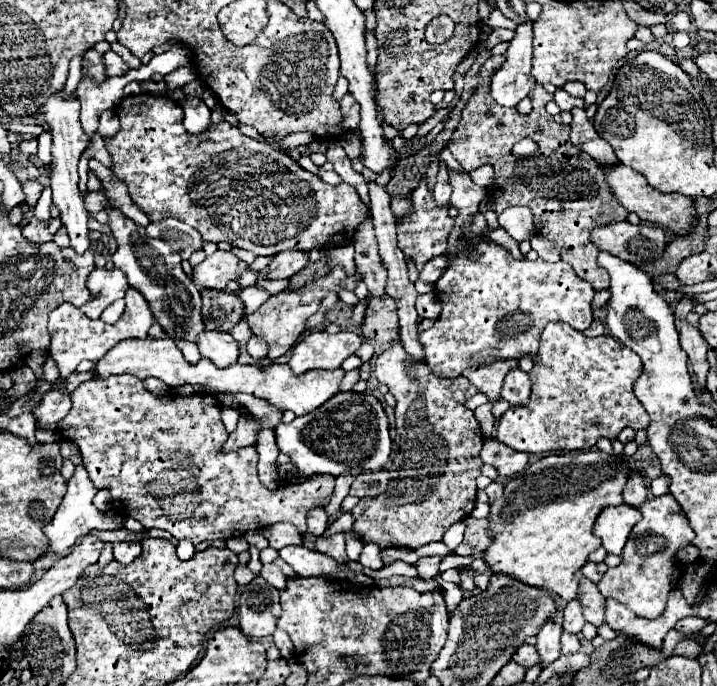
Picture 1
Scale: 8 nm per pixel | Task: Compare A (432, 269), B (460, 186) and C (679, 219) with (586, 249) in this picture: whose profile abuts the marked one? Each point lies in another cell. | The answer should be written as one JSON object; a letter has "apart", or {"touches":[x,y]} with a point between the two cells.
{"A":"apart","B":{"touches":[578,275]},"C":{"touches":[610,191]}}

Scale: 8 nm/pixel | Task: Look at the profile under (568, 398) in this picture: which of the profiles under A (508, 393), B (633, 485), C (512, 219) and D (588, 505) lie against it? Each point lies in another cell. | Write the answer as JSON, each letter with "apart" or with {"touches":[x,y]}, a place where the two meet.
{"A":{"touches":[529,396]},"B":"apart","C":"apart","D":{"touches":[578,450]}}

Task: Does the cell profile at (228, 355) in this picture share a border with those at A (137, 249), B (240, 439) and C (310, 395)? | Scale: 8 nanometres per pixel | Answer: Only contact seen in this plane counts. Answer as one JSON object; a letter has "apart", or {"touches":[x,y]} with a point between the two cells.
{"A":{"touches":[196,335]},"B":"apart","C":{"touches":[217,364]}}

